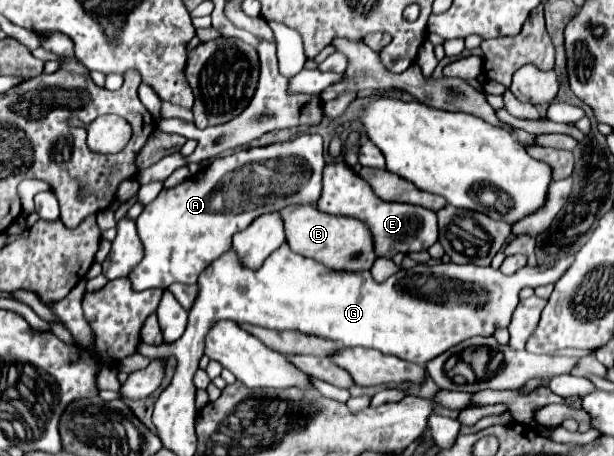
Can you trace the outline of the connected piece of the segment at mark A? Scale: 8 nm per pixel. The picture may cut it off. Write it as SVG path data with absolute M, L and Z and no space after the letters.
M304 134L290 142L248 148L214 158L204 170L162 192L138 216L138 234L144 244L142 262L130 270L134 290L168 288L174 282L196 284L200 272L226 252L232 236L260 214L290 204L314 204L322 190L322 136Z

